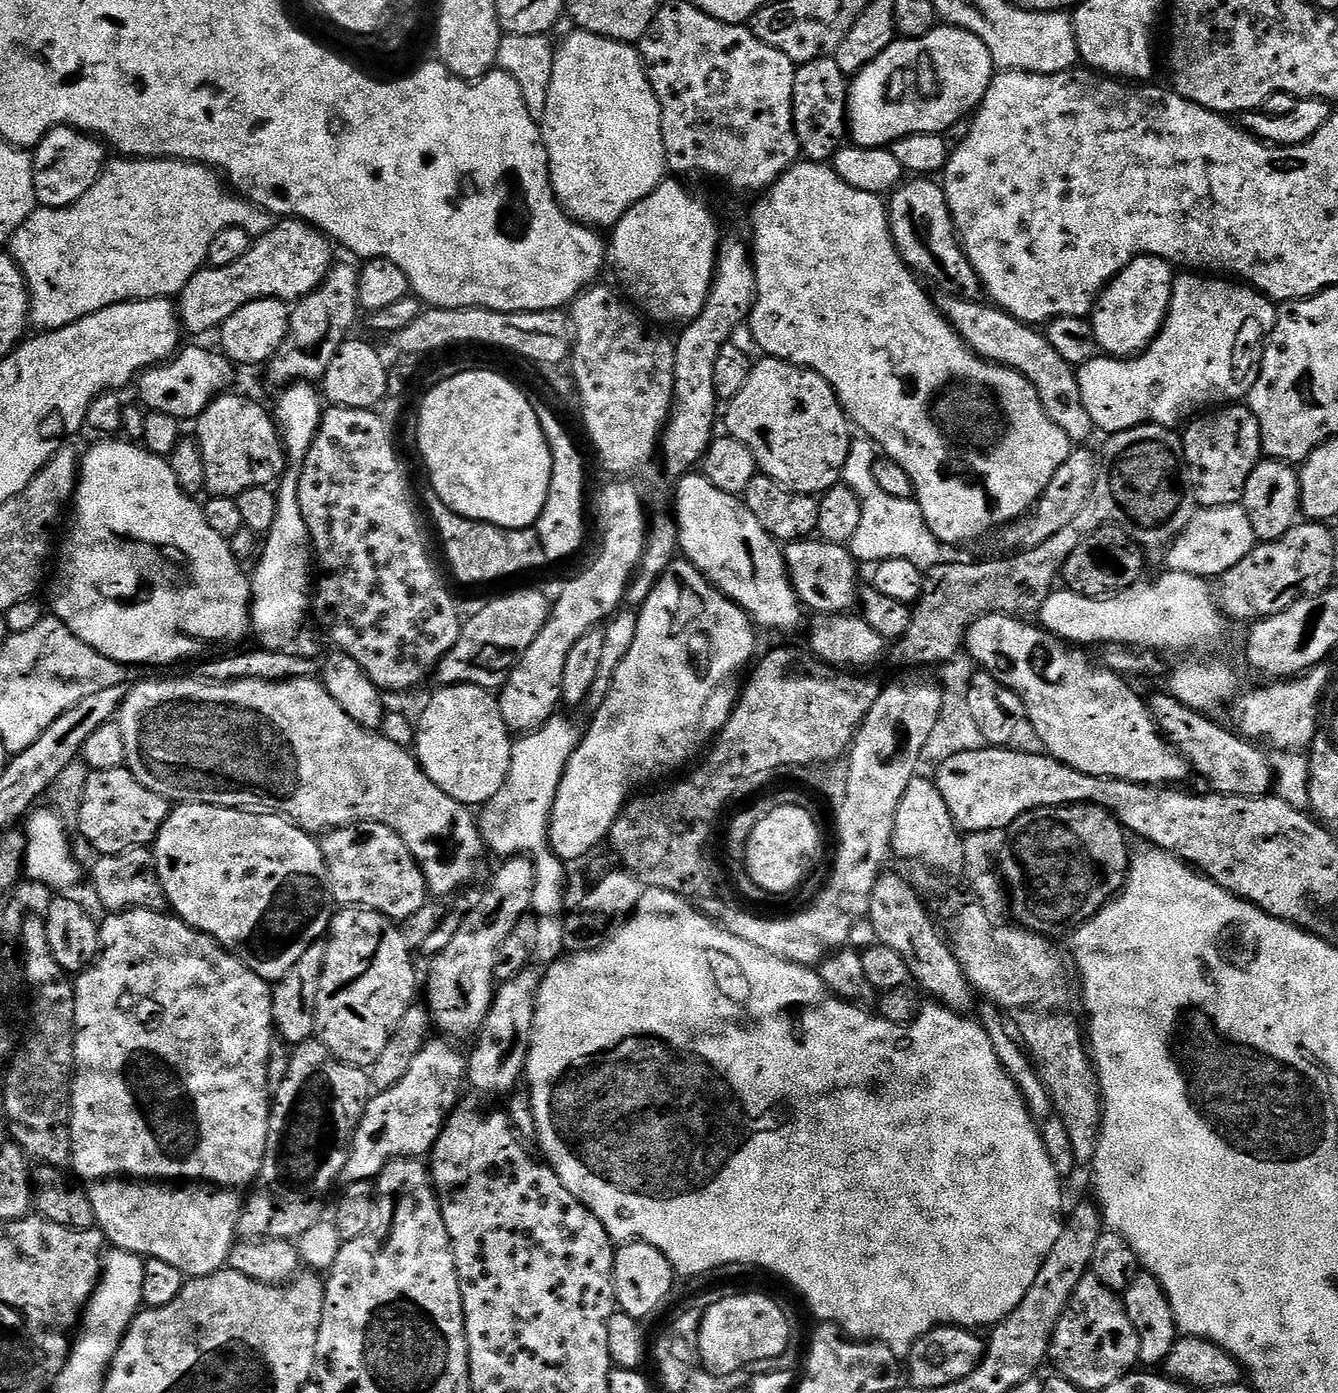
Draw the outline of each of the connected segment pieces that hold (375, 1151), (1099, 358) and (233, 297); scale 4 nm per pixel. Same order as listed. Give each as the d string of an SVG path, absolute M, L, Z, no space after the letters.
M432 1038L425 1044L414 1062L410 1062L410 1070L394 1086L377 1091L371 1097L364 1111L362 1122L354 1134L354 1142L350 1150L350 1158L344 1167L342 1177L345 1185L363 1180L375 1181L380 1173L392 1163L393 1160L405 1158L424 1158L432 1151L444 1129L444 1123L453 1112L457 1111L460 1100L460 1091L466 1088L468 1074L468 1056L460 1053L455 1043L444 1038Z
M1184 270L1172 281L1172 297L1168 313L1164 319L1164 325L1160 327L1160 332L1153 338L1148 347L1140 353L1139 356L1129 356L1121 358L1118 356L1109 356L1107 354L1098 354L1090 362L1079 365L1076 368L1076 377L1078 378L1078 390L1082 390L1082 406L1090 413L1093 429L1104 431L1104 434L1130 430L1134 426L1143 424L1167 424L1169 426L1179 425L1179 420L1187 421L1213 406L1224 406L1229 402L1240 402L1248 395L1248 391L1254 386L1254 382L1260 373L1260 363L1264 357L1264 346L1268 335L1274 330L1276 321L1277 305L1269 300L1262 292L1256 291L1251 286L1245 286L1240 282L1233 282L1228 278L1213 278L1208 274L1197 274L1192 270Z
M284 218L273 223L265 236L255 237L252 249L238 262L221 268L201 268L180 291L178 315L183 331L208 332L219 329L242 306L252 300L299 302L323 284L334 267L333 241L303 220Z

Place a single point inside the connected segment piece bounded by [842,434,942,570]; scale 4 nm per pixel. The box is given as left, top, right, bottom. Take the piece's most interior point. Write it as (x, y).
(891, 527)

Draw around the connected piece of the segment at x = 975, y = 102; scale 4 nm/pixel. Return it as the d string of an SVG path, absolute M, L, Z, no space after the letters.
M938 26L933 32L922 38L914 38L913 40L897 38L892 41L890 47L882 50L882 54L878 54L878 58L874 58L874 62L870 62L870 66L866 66L859 74L851 77L848 89L848 127L851 143L857 144L859 148L887 148L895 144L896 141L914 134L930 134L931 132L943 134L947 128L954 126L954 122L963 120L969 114L975 113L990 86L993 75L994 65L990 58L990 50L986 50L982 38L978 38L972 32L967 32L965 28Z

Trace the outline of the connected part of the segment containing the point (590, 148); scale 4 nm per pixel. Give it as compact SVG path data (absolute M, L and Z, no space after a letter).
M579 30L575 31L572 36L561 39L556 48L554 70L550 74L550 95L546 98L546 114L538 123L548 151L548 175L552 177L552 189L556 199L560 201L560 206L567 215L571 216L573 220L579 220L582 224L587 224L597 230L615 228L616 223L626 214L626 210L630 210L638 202L642 202L642 198L650 195L666 179L669 167L662 142L662 114L658 106L658 98L650 86L648 72L644 68L639 51L631 44L623 44L620 40L602 38L598 34Z

